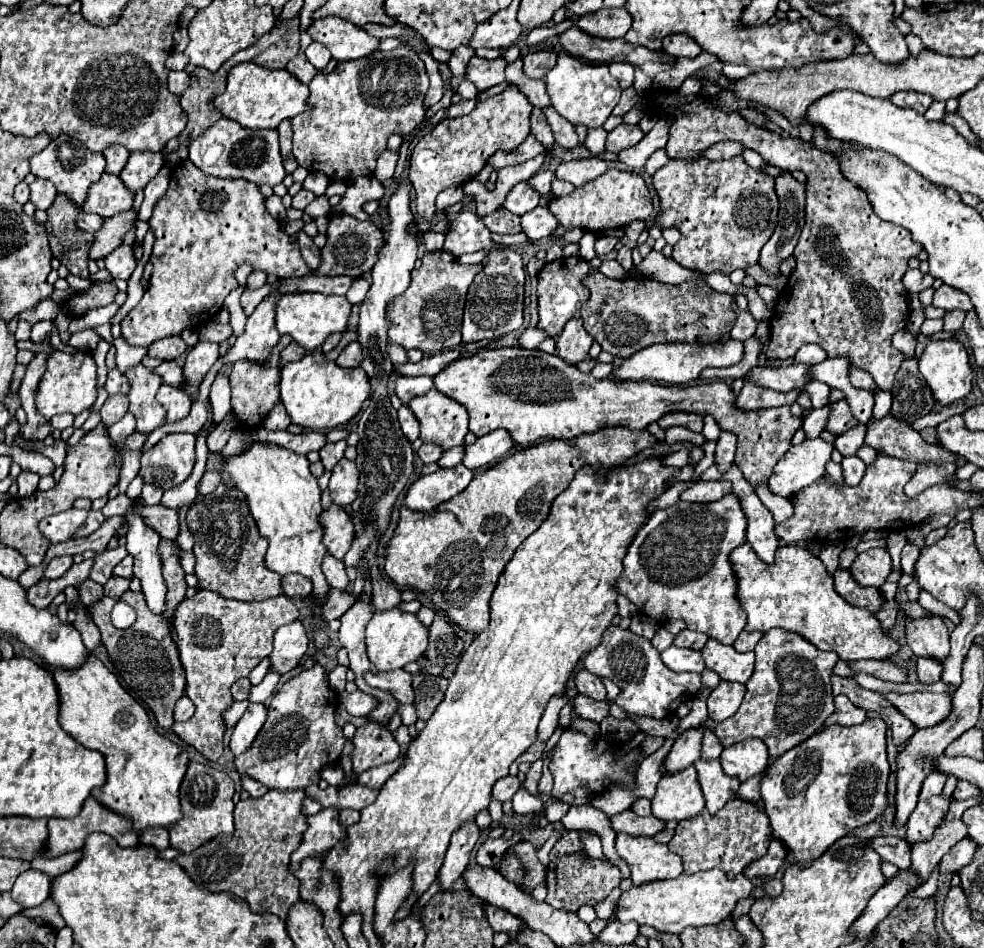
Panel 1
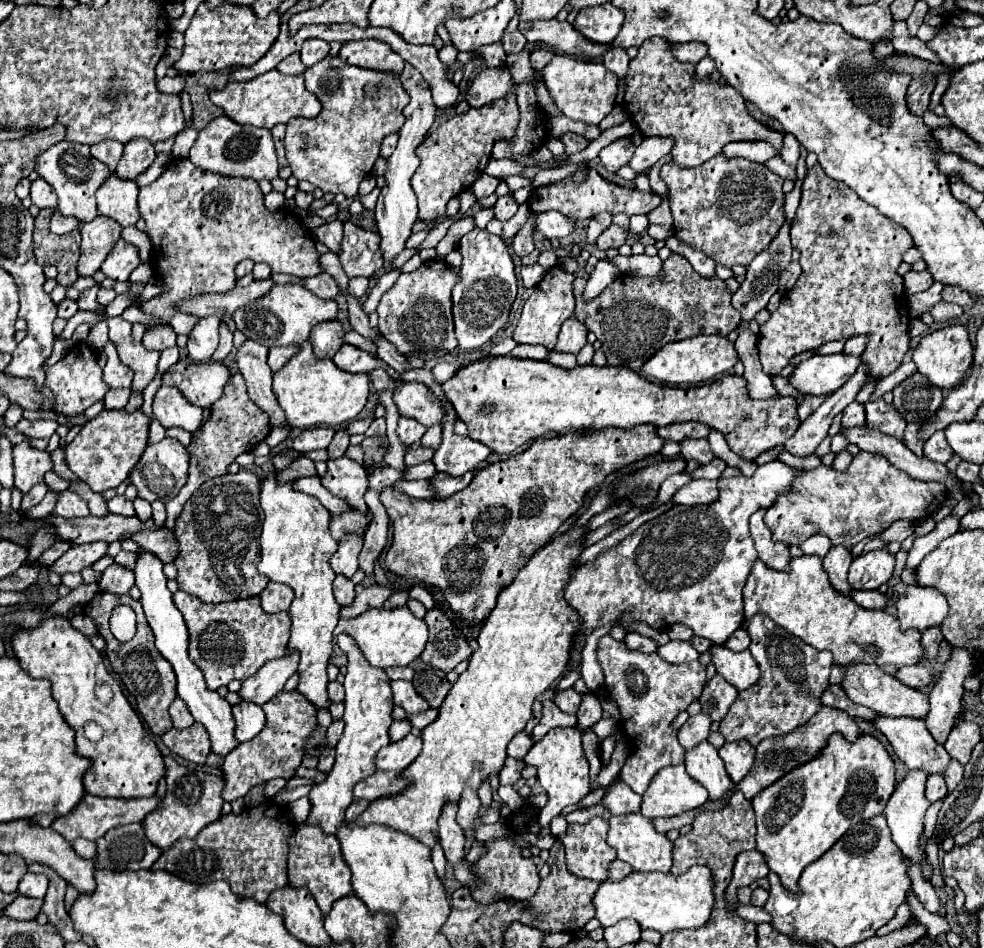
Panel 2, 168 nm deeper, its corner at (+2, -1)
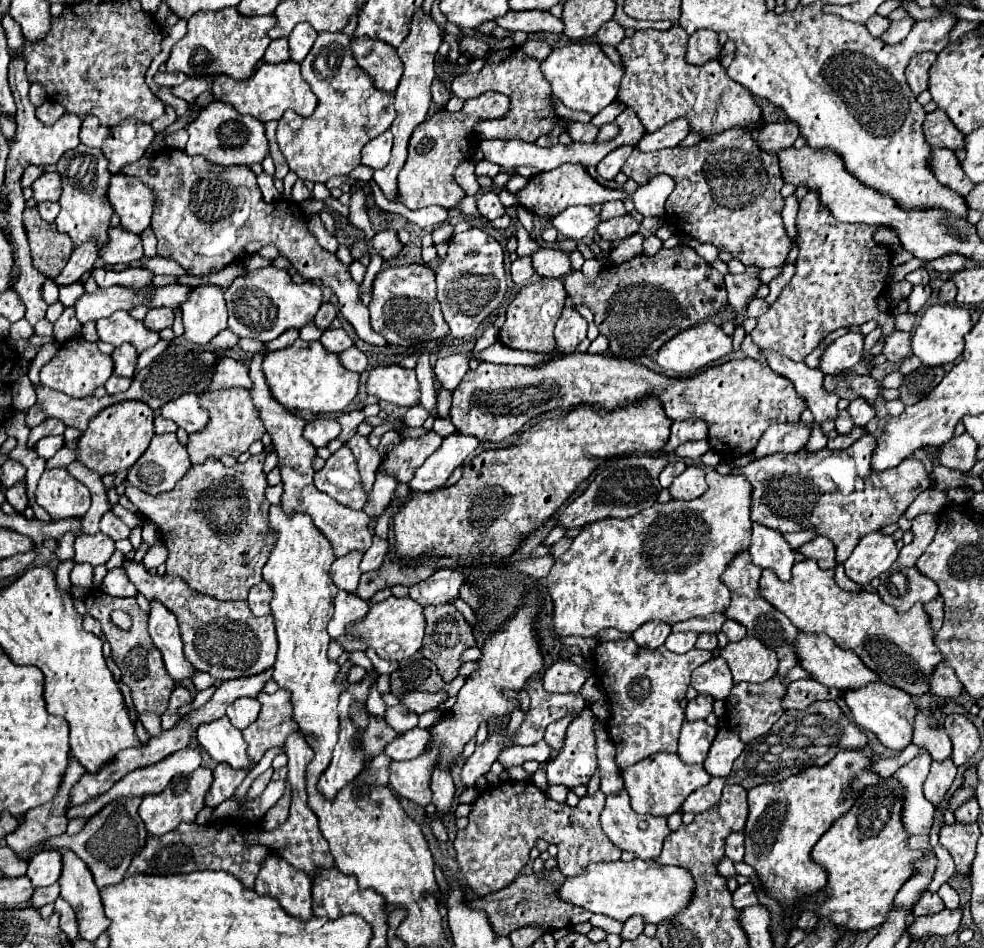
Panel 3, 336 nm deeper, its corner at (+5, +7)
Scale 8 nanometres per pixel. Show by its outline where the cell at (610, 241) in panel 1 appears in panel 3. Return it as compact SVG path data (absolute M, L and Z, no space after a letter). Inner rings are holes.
M619 216L619 218L611 218L611 220L605 220L597 226L597 232L603 240L609 240L609 242L621 242L623 238L635 234L639 230L639 224L629 216Z

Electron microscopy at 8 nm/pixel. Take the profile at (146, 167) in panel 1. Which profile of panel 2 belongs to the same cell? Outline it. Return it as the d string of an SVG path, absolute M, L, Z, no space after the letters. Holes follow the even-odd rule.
M140 138L130 140L128 144L124 144L124 154L114 174L122 180L134 180L140 172L144 172L152 164L154 158L156 152L150 140L140 140Z

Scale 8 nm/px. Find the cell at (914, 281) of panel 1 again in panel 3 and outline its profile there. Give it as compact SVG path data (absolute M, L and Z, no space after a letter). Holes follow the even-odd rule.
M917 268L917 270L909 272L909 274L905 276L905 280L911 282L911 284L929 284L929 274L927 274L925 268Z

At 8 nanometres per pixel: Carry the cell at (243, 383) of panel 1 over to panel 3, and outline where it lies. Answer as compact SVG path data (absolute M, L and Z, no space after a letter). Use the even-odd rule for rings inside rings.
M227 388L227 390L203 392L199 396L199 404L209 412L209 424L201 432L189 434L187 454L189 454L191 464L203 464L209 458L219 460L225 454L231 454L237 458L243 452L247 452L247 448L255 440L261 440L261 436L265 434L265 426L257 414L255 406L251 404L249 390L245 390L245 388Z

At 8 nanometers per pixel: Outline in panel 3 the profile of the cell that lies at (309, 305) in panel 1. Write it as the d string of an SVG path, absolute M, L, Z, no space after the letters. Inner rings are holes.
M267 266L235 278L235 282L225 290L225 300L229 310L229 330L233 334L239 338L269 342L291 328L299 330L305 324L313 322L317 310L323 304L323 292L313 282L295 284L287 270Z

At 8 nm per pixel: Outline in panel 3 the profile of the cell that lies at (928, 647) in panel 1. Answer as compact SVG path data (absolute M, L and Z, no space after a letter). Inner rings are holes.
M897 562L887 572L883 572L879 576L879 580L881 580L881 584L877 588L877 594L881 596L883 602L891 604L897 612L907 612L913 604L917 604L917 602L927 604L929 600L935 600L939 596L939 588L931 578L923 576L917 568L901 568Z

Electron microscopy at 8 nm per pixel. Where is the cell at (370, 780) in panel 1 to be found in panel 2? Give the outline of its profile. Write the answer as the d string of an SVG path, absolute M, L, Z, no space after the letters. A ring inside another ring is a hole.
M408 734L406 738L388 744L388 748L382 748L376 756L376 768L378 770L406 770L416 756L422 752L422 738Z

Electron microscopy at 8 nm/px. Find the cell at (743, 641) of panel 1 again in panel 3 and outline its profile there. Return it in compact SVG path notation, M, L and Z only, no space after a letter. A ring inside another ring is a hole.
M727 620L727 622L723 624L723 634L729 638L729 642L739 642L741 638L747 636L747 630L745 630L741 624L737 624L737 622L733 622L733 620Z

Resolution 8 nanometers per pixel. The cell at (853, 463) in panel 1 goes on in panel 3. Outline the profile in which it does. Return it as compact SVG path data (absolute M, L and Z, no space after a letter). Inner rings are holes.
M855 426L853 430L851 430L851 434L847 434L847 436L837 436L835 440L829 440L829 444L827 444L827 448L829 450L845 450L845 448L849 448L859 436L861 436L861 432L859 430L863 430L863 428L859 428L859 426Z

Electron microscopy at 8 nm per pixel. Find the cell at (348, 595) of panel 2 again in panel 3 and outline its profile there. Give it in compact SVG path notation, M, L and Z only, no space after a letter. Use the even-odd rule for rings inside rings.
M339 590L335 596L335 614L329 622L329 636L337 638L345 634L345 628L351 622L361 620L369 610L369 602L361 600L357 594L349 594L345 590Z

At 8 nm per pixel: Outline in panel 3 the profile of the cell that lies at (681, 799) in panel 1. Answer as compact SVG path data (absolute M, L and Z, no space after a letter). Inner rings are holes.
M657 754L653 758L645 758L641 764L635 764L621 772L625 780L625 790L631 796L631 806L639 814L655 814L655 816L671 816L679 810L683 800L709 784L711 776L703 766L689 766L677 754Z

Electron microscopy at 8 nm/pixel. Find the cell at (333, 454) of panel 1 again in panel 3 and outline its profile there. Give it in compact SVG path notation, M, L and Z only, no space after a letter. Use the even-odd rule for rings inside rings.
M353 410L353 412L343 412L337 420L341 424L341 434L339 434L339 440L345 444L357 430L357 426L363 422L363 412L361 410Z

